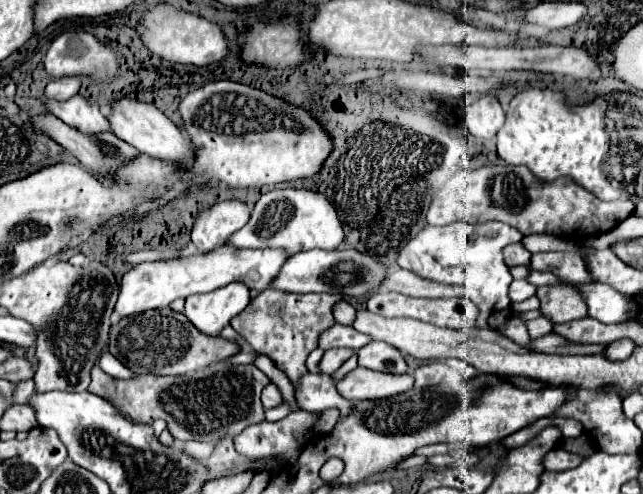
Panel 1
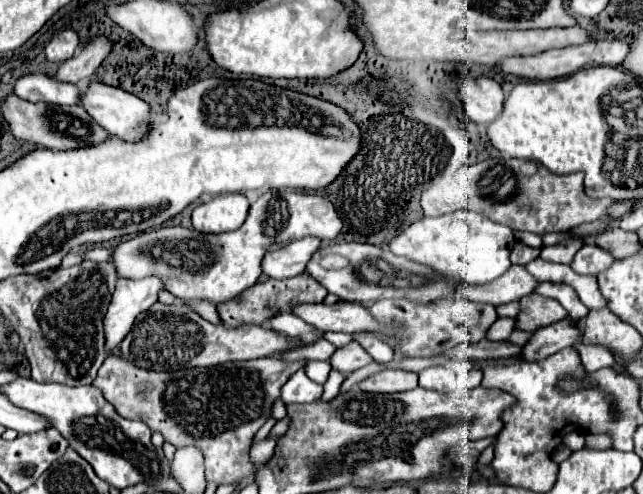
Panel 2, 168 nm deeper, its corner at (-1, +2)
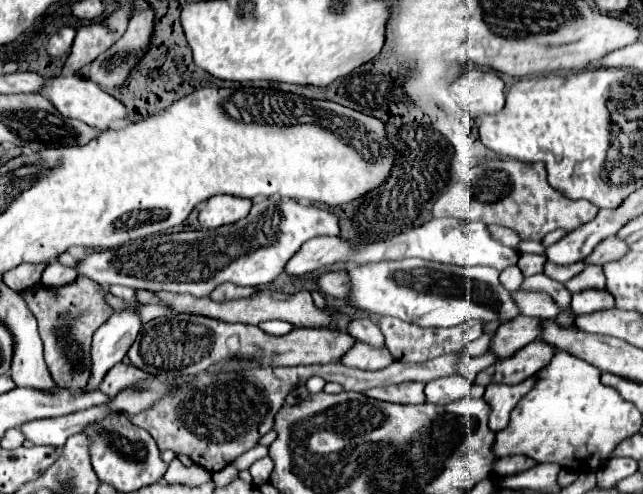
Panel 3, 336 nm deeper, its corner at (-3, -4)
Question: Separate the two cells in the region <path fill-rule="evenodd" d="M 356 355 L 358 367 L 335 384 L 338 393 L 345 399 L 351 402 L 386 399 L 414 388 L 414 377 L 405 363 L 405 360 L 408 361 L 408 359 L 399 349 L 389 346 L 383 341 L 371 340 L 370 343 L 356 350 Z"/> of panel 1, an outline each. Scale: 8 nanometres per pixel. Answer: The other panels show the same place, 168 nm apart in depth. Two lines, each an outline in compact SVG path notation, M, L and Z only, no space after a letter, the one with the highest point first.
M371 340L370 343L356 350L358 366L366 369L390 374L405 374L410 371L407 367L407 357L402 351L389 346L383 341Z
M358 366L335 384L338 393L351 402L386 399L414 388L411 371L390 374Z

